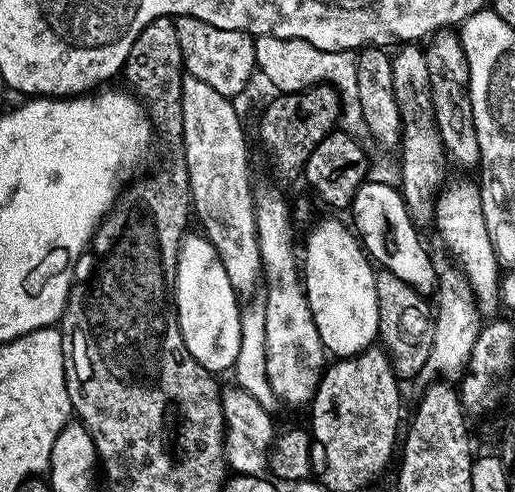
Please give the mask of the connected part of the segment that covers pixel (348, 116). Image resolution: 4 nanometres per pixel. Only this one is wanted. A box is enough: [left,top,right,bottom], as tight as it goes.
[254,36,368,138]

